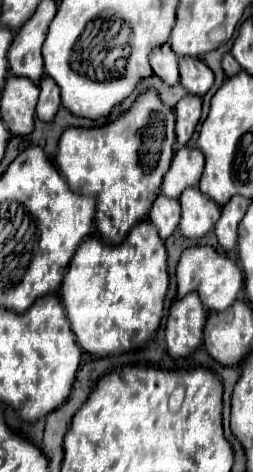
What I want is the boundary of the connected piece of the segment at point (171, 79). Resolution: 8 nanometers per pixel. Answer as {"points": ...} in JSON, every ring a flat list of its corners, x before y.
{"points":[[162,45,162,47,154,49,154,53,150,57,150,63,152,63,154,73,166,85,178,85,178,81,180,81,180,75,178,75,178,57,170,49,170,45]]}

